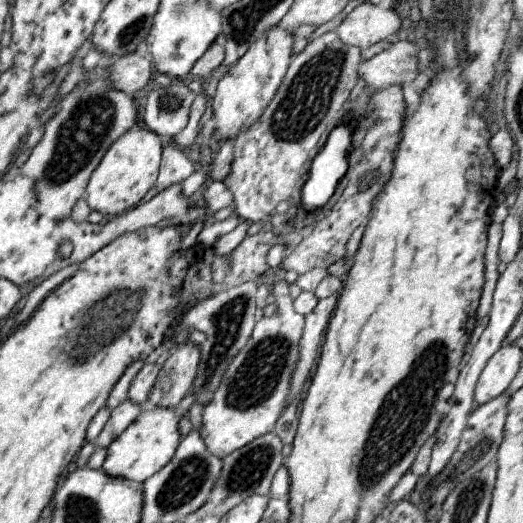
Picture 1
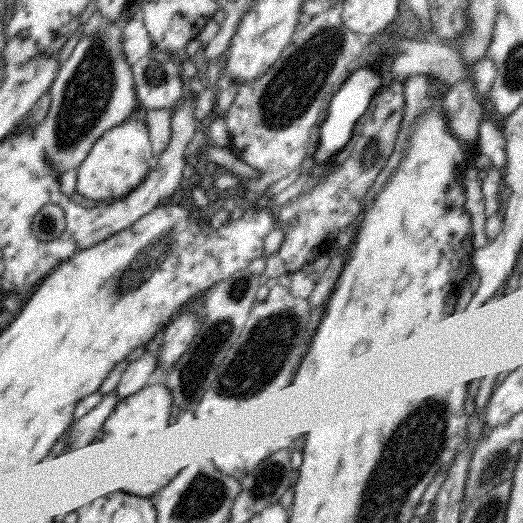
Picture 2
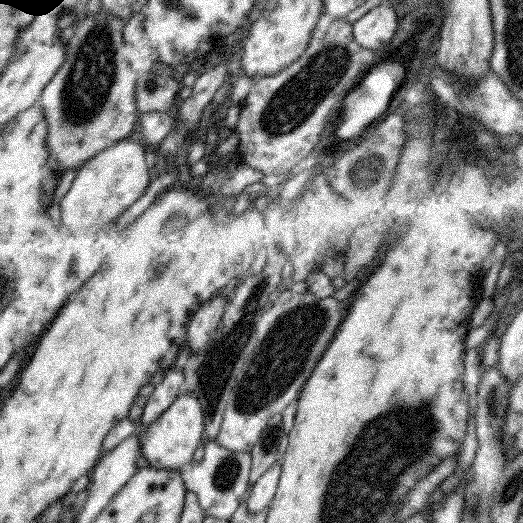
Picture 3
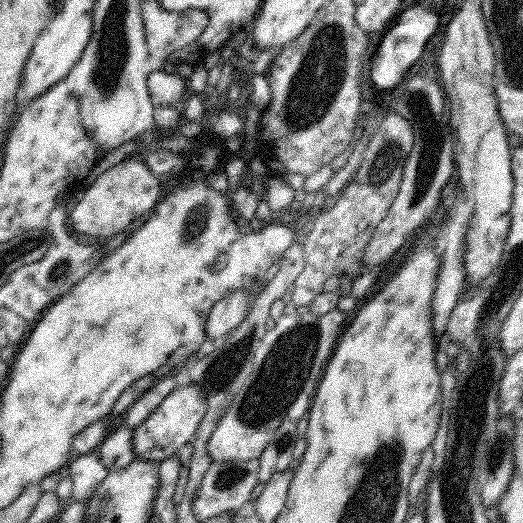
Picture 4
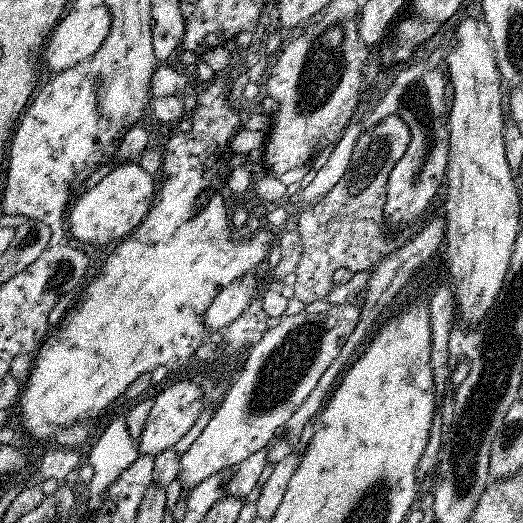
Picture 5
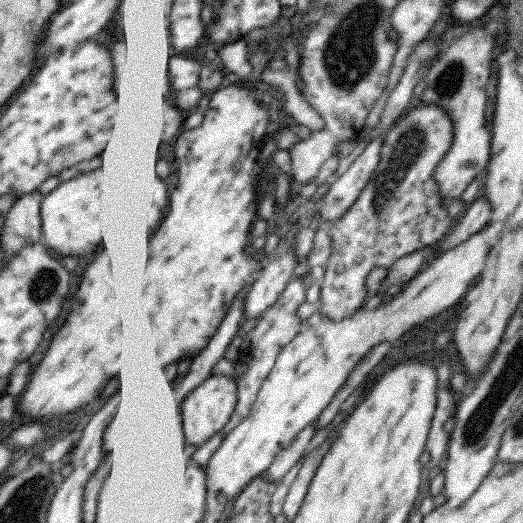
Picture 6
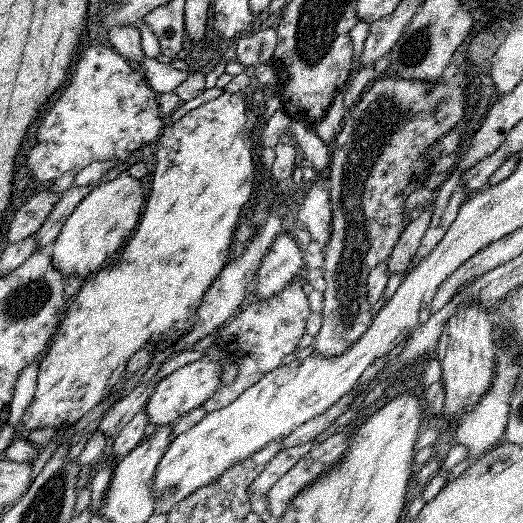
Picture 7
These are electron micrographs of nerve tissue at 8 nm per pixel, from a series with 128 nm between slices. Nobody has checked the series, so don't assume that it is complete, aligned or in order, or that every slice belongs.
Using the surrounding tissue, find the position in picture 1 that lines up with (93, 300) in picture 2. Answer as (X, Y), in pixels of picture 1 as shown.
(100, 318)

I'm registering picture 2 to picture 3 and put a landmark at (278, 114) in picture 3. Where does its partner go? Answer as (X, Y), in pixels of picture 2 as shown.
(280, 99)

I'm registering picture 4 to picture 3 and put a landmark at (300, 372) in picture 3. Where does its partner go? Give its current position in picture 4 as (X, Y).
(298, 391)

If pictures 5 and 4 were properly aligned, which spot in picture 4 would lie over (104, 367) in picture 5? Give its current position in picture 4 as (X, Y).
(106, 362)

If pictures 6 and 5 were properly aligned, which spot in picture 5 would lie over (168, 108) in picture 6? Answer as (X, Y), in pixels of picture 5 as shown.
(149, 107)

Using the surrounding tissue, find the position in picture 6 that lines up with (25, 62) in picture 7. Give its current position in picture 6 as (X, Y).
(5, 62)

